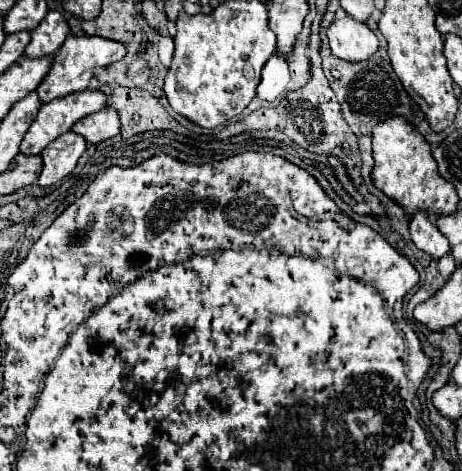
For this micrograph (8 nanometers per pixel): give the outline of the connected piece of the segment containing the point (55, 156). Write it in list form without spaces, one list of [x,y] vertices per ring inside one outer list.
[[[72,130],[58,136],[54,142],[50,142],[50,146],[42,150],[44,168],[38,178],[38,184],[52,186],[64,176],[68,176],[76,168],[76,162],[84,154],[86,146],[88,142],[82,140],[80,134],[74,134]]]

